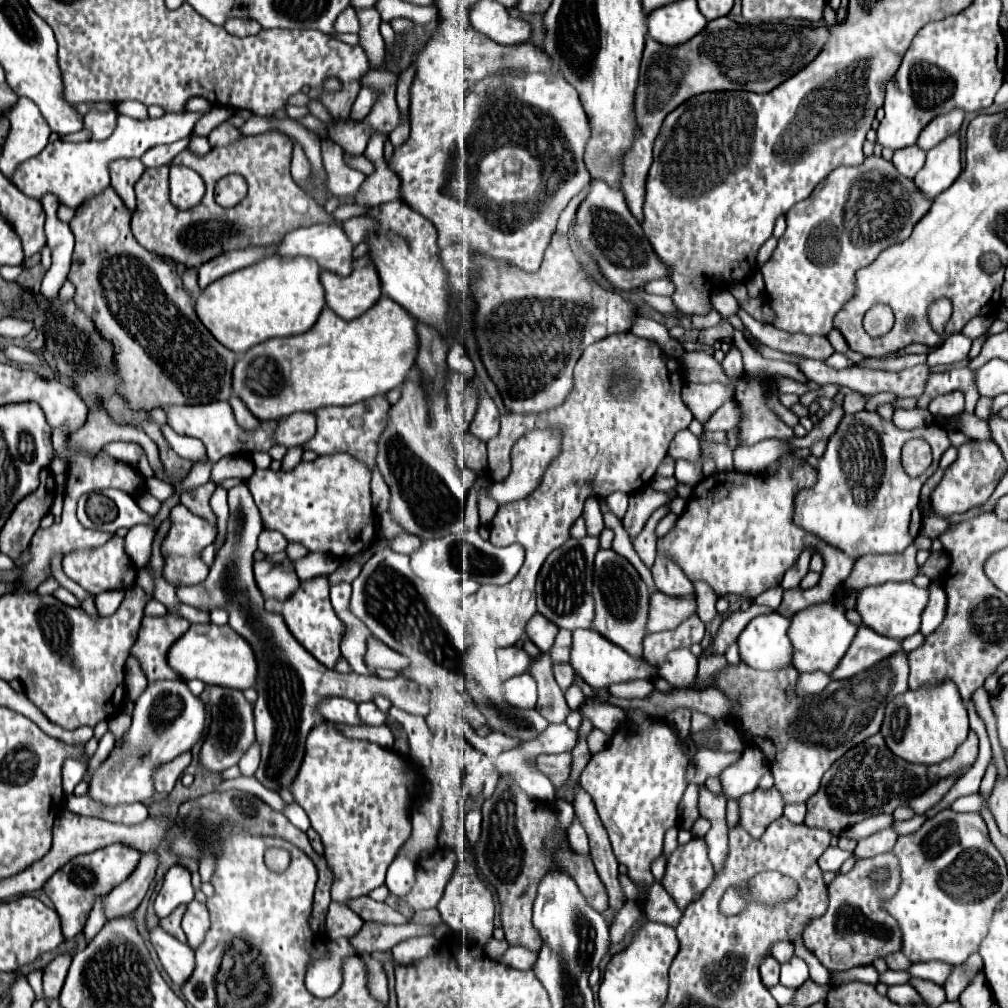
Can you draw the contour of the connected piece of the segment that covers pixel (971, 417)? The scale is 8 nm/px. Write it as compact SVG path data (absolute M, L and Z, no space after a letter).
M962 411L954 417L958 421L958 429L968 435L970 439L990 439L990 431L988 431L988 425L984 419L976 417L974 413L968 413L968 411Z

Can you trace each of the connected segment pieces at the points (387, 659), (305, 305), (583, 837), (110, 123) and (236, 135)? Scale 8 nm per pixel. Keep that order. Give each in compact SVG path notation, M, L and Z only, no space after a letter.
M378 639L378 655L371 654L370 648L367 648L367 652L364 656L365 664L372 669L373 665L378 667L386 667L386 669L404 669L410 665L410 659L402 657L400 653L396 653L394 649L386 647L380 639Z
M266 257L262 263L234 271L210 283L196 299L196 315L218 343L244 353L246 349L272 339L306 333L324 307L320 269L308 257Z
M576 819L576 821L572 821L572 825L568 827L570 831L568 831L568 843L570 843L570 847L576 851L576 853L588 853L590 849L588 849L588 835L586 835L586 831L584 831L584 827L580 825L580 821Z
M112 105L108 111L98 111L92 107L90 113L84 115L84 125L92 131L92 139L108 139L116 127L118 115L118 105Z
M224 121L224 123L220 123L220 125L208 135L208 141L210 141L212 149L214 149L214 147L226 147L226 145L230 145L230 143L236 143L236 141L242 139L242 137L244 137L244 135L240 133L238 127L234 127L230 121Z

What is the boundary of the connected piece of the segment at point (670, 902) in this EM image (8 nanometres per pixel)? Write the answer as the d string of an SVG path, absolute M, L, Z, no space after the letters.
M654 883L650 887L650 897L644 905L644 913L650 921L660 921L670 927L678 927L682 911L674 905L674 899L666 893L666 889L660 883Z

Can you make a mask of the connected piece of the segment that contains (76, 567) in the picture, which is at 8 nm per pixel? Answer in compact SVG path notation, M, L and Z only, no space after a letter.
M118 535L110 537L110 541L106 541L102 547L78 549L74 553L68 553L62 561L62 571L78 585L82 585L88 593L96 593L96 595L108 589L128 589L136 581L136 567L132 565L130 557L124 551L124 539Z

